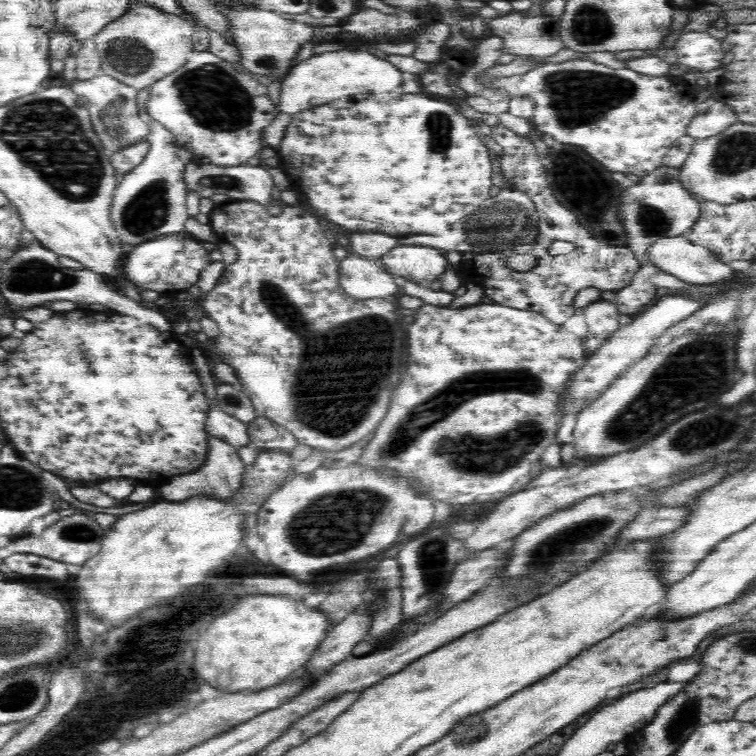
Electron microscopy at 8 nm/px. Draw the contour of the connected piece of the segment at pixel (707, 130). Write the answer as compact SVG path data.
M723 100L708 107L705 113L698 113L688 125L686 135L695 139L705 139L709 136L724 132L731 124L738 122L737 115L733 112L730 104Z

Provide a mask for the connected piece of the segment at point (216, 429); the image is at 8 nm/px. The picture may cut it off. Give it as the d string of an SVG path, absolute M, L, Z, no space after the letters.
M210 404L207 418L204 428L210 436L218 436L236 448L249 444L247 423L242 423L233 416L226 416L216 404Z

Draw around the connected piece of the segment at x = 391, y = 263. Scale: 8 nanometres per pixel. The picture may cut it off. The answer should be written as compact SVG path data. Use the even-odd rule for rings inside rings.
M406 246L406 248L394 248L390 256L384 255L382 262L386 268L394 274L408 274L412 280L434 280L438 278L446 268L448 262L436 248L426 246Z

